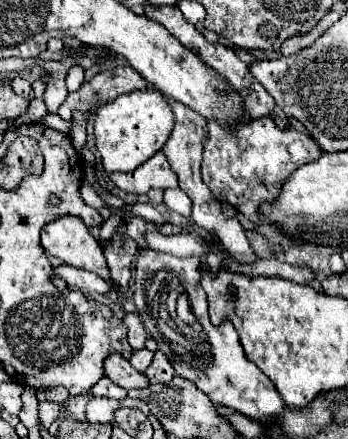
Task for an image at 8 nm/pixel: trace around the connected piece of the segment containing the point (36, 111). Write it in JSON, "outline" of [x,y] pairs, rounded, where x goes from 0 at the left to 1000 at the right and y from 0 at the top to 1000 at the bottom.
{"outline":[[[92,226],[86,239],[80,239],[80,248],[75,248],[75,257],[63,257],[63,267],[57,267],[57,285],[63,285],[63,280],[115,276],[132,257],[138,257],[138,253],[132,253],[126,230],[121,230],[121,226]]]}

